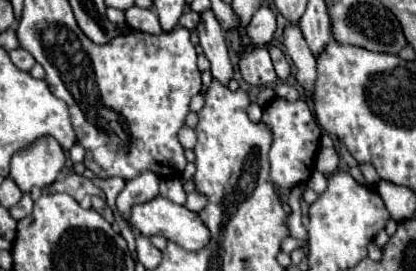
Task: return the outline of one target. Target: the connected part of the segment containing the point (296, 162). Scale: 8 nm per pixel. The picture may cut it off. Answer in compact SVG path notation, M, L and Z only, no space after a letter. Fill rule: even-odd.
M275 98L273 102L265 106L261 122L267 124L273 132L273 144L269 152L271 182L283 190L291 190L293 186L307 182L309 176L313 174L313 162L315 162L317 148L319 148L319 138L321 138L321 128L313 112L309 110L307 102L303 98L297 102ZM307 162L309 162L309 170L307 170Z

